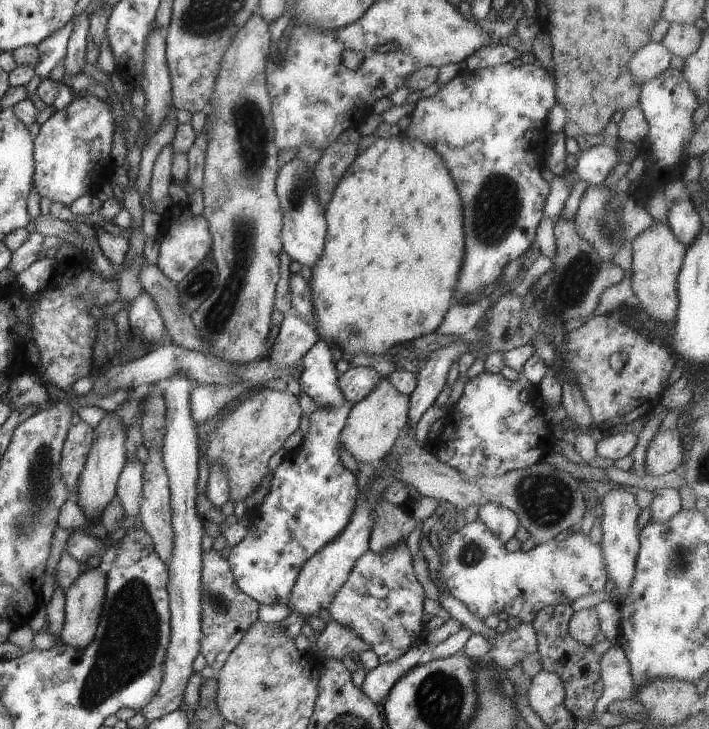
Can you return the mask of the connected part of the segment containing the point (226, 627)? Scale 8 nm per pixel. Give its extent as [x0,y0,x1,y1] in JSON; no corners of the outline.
[198,548,258,672]

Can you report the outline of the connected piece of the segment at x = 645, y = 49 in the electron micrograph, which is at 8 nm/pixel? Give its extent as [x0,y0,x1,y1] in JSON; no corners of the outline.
[627,41,671,85]

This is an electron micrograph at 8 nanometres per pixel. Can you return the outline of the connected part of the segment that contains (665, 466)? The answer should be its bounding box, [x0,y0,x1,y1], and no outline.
[645,430,682,476]

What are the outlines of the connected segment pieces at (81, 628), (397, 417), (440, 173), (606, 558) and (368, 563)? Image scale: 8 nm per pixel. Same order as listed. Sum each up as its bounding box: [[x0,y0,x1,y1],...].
[[60,567,106,649],[339,378,408,464],[309,129,465,362],[599,491,643,605],[326,543,423,665]]

